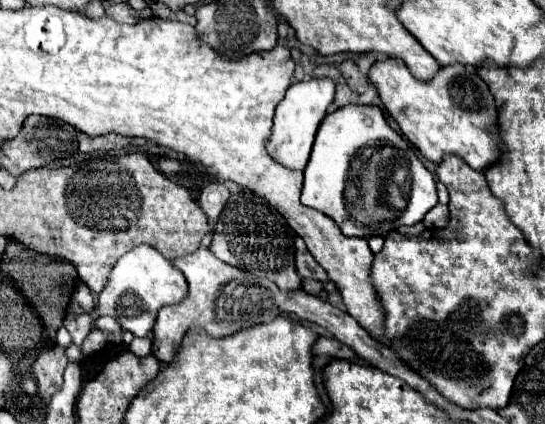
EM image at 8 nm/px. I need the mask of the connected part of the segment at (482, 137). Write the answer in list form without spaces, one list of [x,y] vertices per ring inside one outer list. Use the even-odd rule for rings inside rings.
[[[384,59],[384,61],[376,61],[370,67],[368,81],[378,89],[378,97],[382,101],[384,109],[400,125],[406,139],[432,163],[442,161],[444,155],[460,155],[472,169],[484,171],[488,165],[492,165],[502,155],[502,143],[496,133],[494,97],[488,91],[486,83],[478,77],[474,67],[462,65],[462,63],[452,63],[452,65],[440,67],[430,81],[418,81],[410,73],[410,69],[402,63],[402,59]]]

